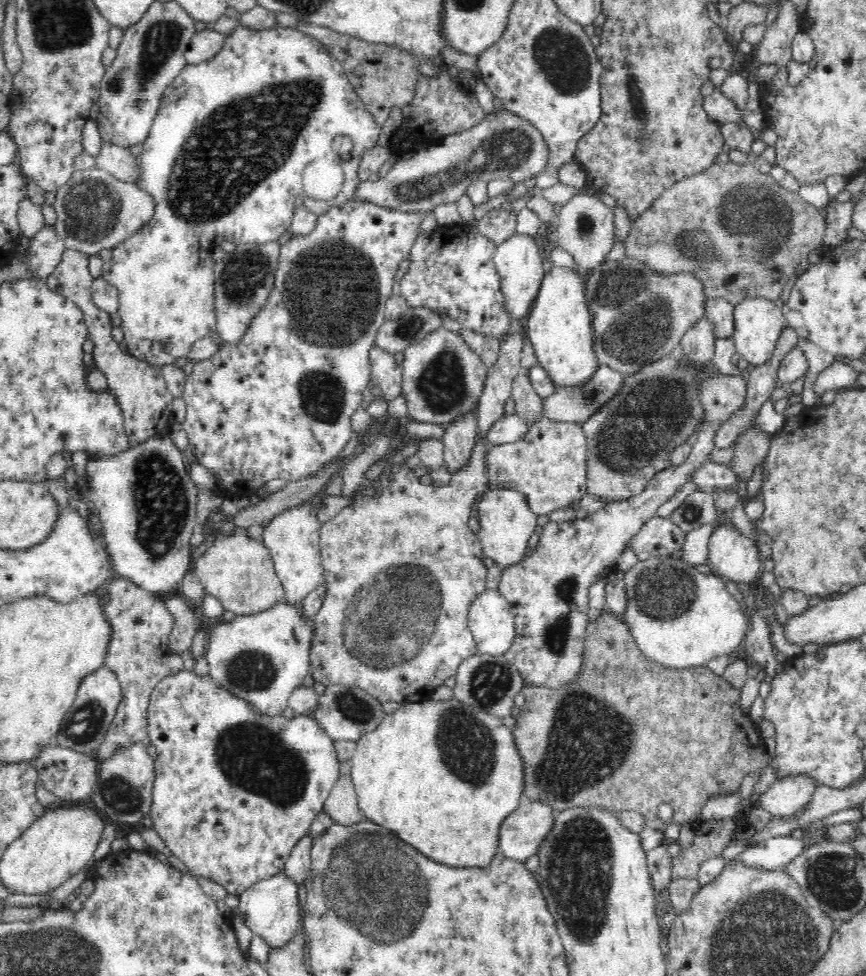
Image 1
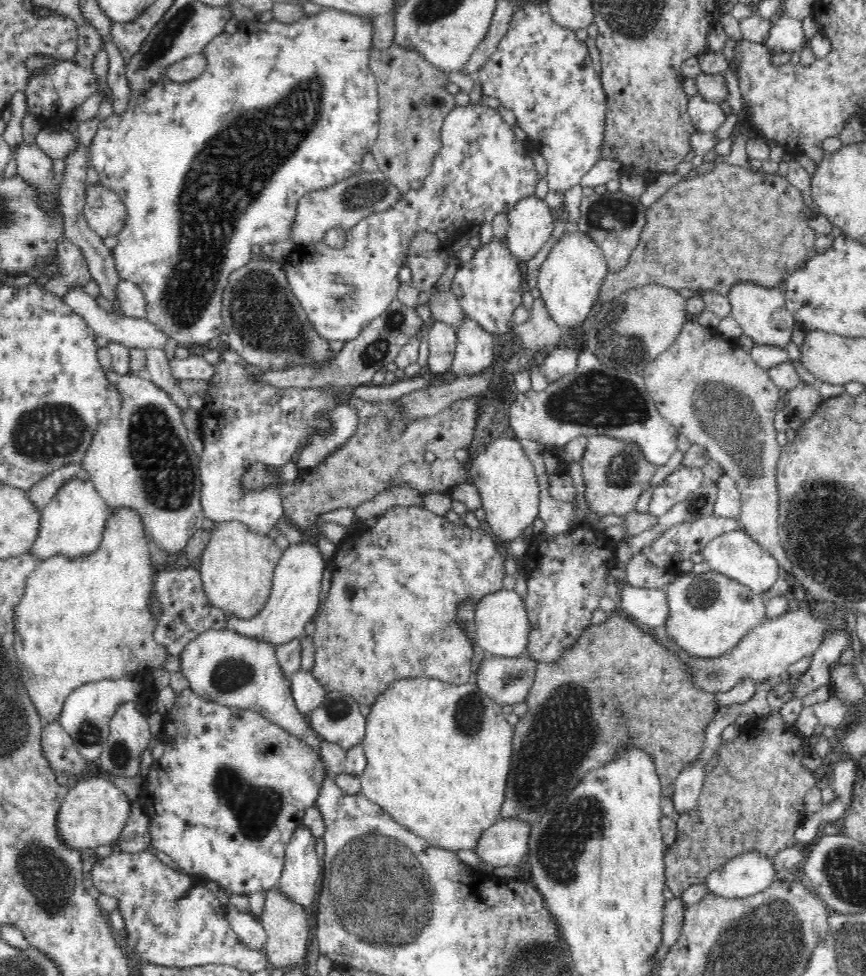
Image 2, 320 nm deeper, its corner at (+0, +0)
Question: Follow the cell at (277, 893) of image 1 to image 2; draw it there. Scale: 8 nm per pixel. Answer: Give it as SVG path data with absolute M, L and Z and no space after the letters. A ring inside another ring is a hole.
M301 825L292 834L286 848L284 866L275 890L292 904L309 909L314 901L316 877L320 872L320 862L315 848L317 841Z

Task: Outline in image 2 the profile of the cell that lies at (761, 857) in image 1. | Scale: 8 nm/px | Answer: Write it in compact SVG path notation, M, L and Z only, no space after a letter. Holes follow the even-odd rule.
M764 852L738 853L712 871L705 883L708 891L724 897L745 897L765 889L776 876L775 860Z

